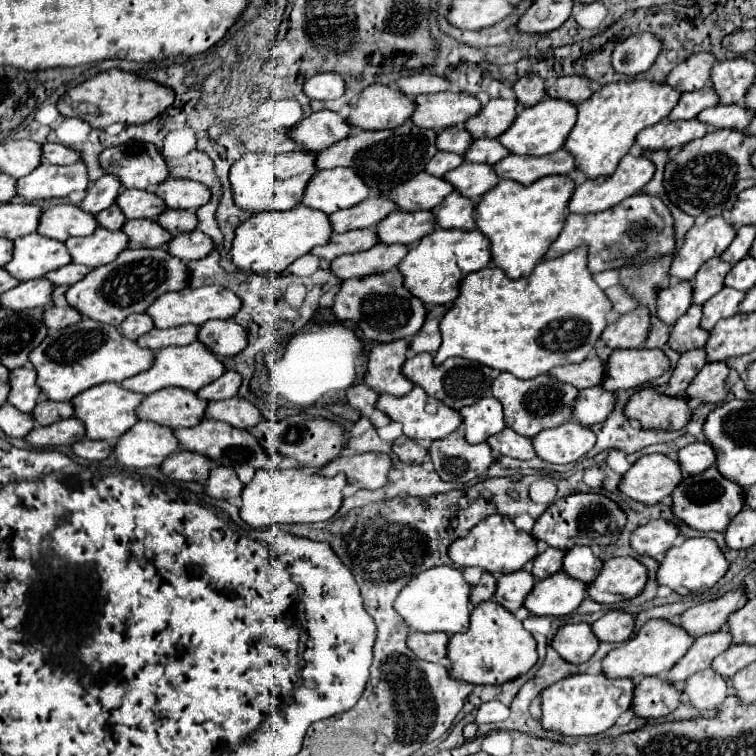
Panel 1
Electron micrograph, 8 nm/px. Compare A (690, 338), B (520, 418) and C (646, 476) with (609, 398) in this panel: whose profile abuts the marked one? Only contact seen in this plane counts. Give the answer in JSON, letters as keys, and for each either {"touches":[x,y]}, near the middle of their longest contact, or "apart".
{"A":"apart","B":{"touches":[574,404]},"C":"apart"}

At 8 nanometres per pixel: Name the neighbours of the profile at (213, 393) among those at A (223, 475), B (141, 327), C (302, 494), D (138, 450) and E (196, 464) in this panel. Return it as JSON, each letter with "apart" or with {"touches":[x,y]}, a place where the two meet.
{"A":"apart","B":"apart","C":"apart","D":"apart","E":"apart"}

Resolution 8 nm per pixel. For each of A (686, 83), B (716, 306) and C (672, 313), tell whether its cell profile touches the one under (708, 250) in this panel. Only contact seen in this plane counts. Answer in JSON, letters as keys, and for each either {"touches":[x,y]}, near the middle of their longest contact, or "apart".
{"A":"apart","B":"apart","C":{"touches":[683,280]}}

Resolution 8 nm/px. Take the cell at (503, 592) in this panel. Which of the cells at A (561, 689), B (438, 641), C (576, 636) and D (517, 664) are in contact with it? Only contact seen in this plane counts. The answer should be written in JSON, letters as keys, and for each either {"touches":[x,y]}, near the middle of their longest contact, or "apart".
{"A":"apart","B":"apart","C":"apart","D":{"touches":[502,606]}}

